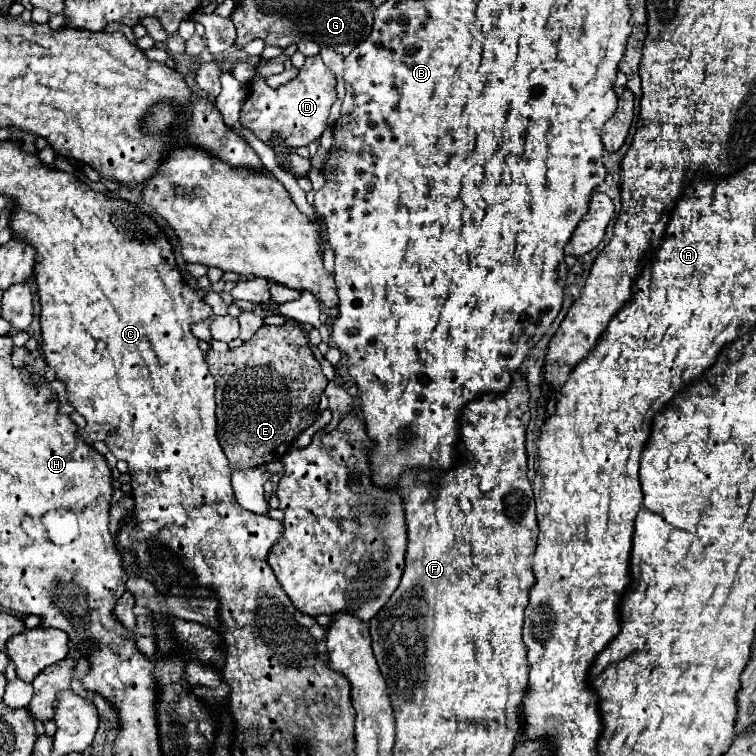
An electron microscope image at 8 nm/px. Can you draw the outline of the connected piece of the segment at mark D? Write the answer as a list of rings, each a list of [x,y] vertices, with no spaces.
[[[320,56],[306,58],[298,78],[280,88],[270,88],[264,80],[252,80],[250,94],[240,112],[240,124],[252,130],[266,144],[272,134],[280,134],[290,148],[308,146],[326,130],[330,108],[338,100],[336,82],[336,74],[322,62]]]

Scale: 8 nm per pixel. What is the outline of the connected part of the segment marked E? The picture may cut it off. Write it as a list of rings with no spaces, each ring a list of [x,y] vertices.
[[[294,320],[284,326],[262,326],[240,348],[224,354],[210,350],[206,364],[216,378],[218,440],[232,470],[282,460],[294,440],[316,420],[320,394],[328,384],[308,348],[306,334]]]

